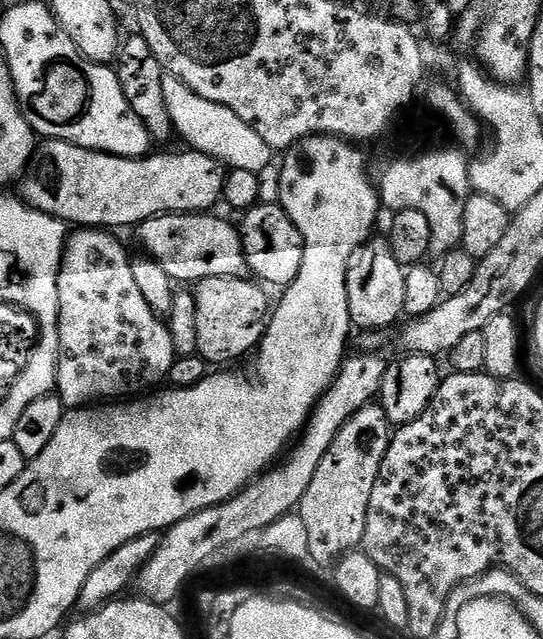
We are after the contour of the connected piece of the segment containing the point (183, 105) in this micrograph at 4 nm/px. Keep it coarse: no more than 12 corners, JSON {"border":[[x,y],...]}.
{"border":[[165,76],[172,128],[229,170],[265,172],[274,150],[230,107]]}

